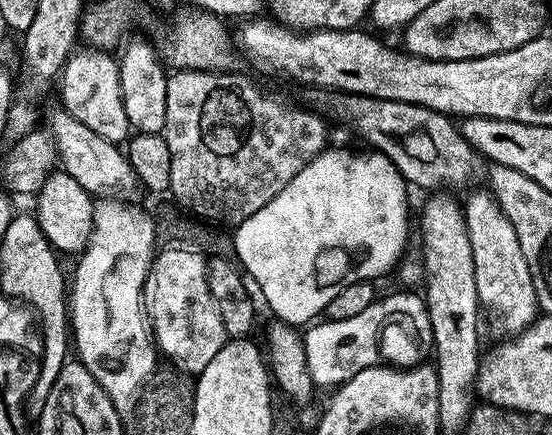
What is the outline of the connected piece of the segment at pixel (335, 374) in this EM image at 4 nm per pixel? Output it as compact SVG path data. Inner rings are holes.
M394 293L392 295L386 296L384 299L382 299L382 297L377 298L372 303L372 305L368 305L368 308L364 309L363 312L357 316L351 317L349 320L332 321L330 319L324 319L311 324L303 332L303 339L305 341L305 356L308 362L309 375L312 377L315 386L320 389L322 389L322 387L330 387L329 389L334 389L342 386L342 384L354 377L356 373L360 373L366 368L378 367L384 364L388 364L389 366L393 367L401 367L403 369L407 367L419 366L425 360L423 358L425 356L427 358L433 350L434 334L432 333L431 318L428 317L425 298L421 294L416 295L414 293Z

